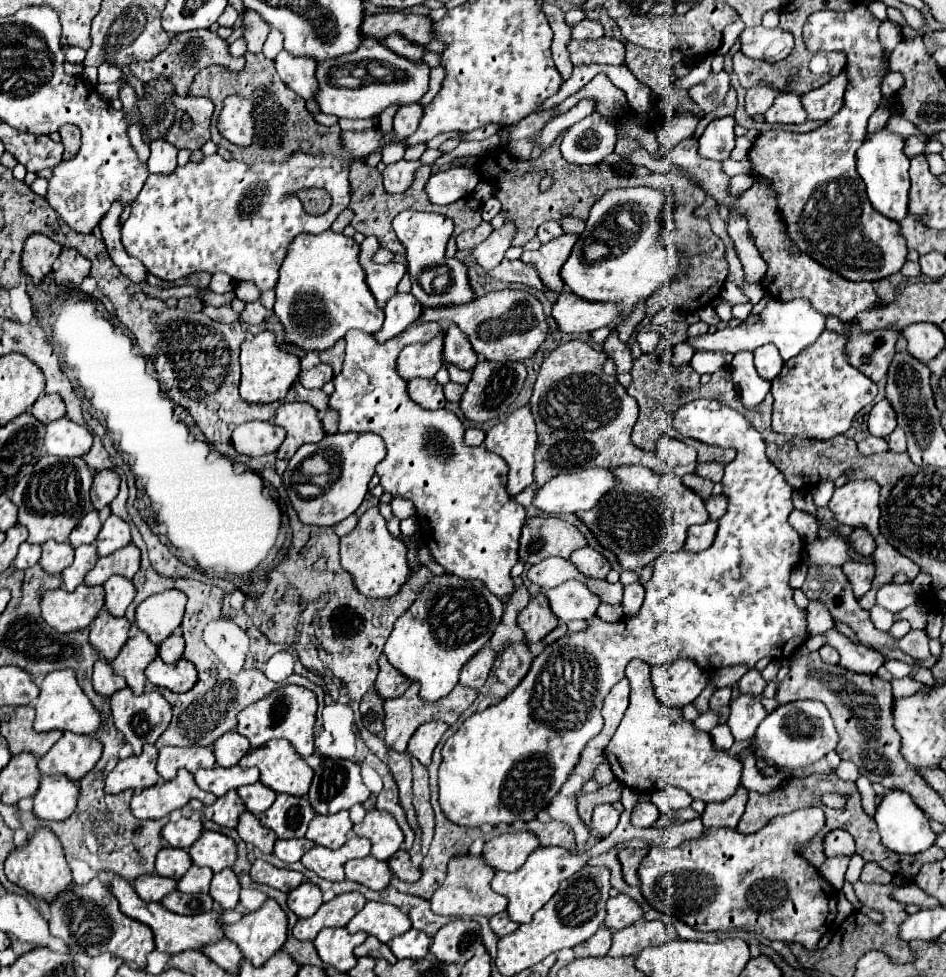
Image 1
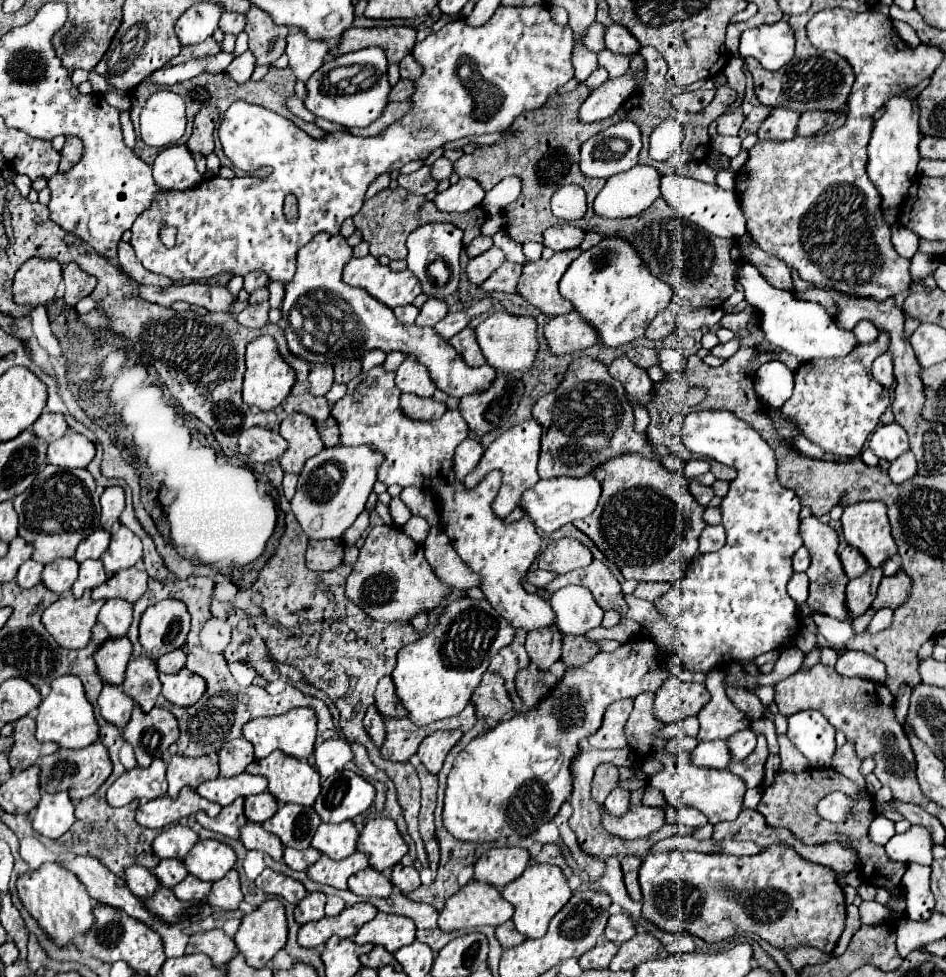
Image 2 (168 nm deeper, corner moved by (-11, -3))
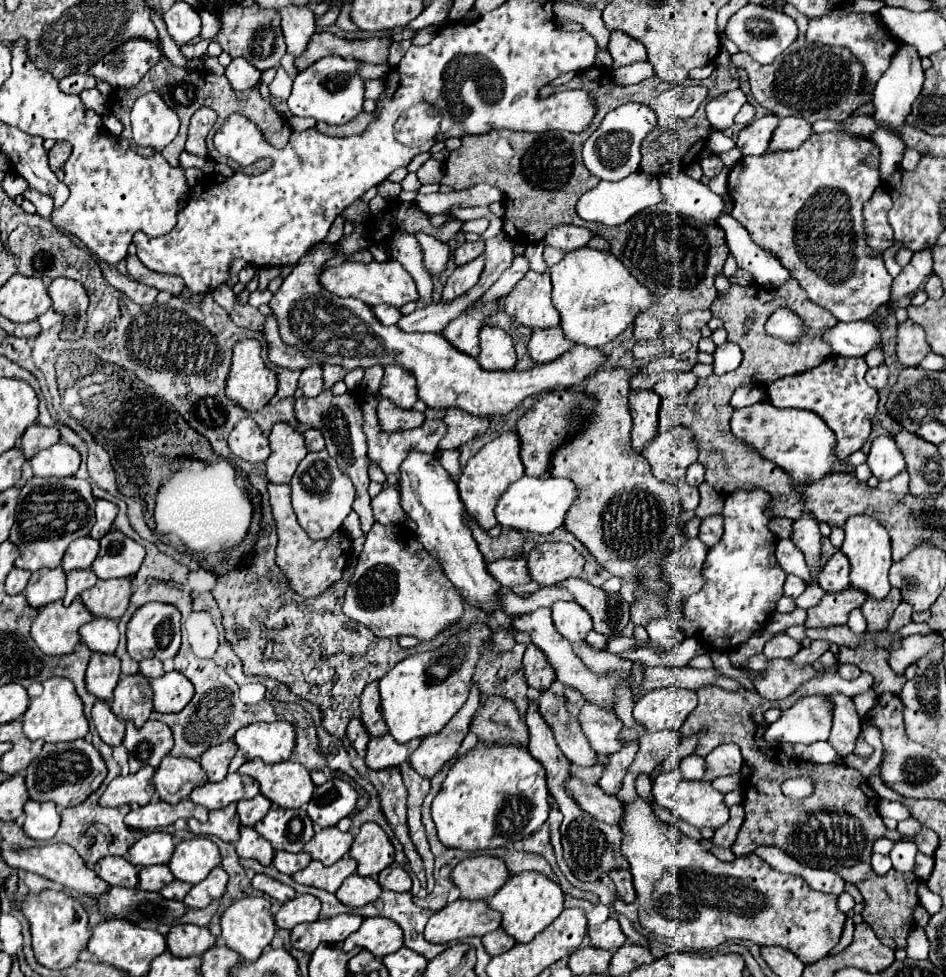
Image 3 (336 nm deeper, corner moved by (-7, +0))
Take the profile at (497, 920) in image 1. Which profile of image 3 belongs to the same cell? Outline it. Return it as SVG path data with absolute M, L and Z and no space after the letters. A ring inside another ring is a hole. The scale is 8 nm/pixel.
M497 928L491 934L487 934L485 938L481 938L481 942L483 942L483 948L489 956L497 956L497 954L515 946L515 940L509 934L505 934L501 928Z

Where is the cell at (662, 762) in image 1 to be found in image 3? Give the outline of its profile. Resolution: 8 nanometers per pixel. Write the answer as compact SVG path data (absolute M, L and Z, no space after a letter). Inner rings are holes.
M679 772L659 774L653 782L653 798L659 806L673 812L679 820L693 824L697 828L721 828L729 820L729 808L723 804L723 794L717 792L711 782L689 782L683 780Z

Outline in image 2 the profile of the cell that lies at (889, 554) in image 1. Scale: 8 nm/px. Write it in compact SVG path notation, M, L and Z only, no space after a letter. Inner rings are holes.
M899 569L897 575L883 577L879 591L877 591L877 597L871 607L873 609L881 609L881 607L897 609L907 601L911 589L913 589L913 579L909 579L909 575L905 575L905 571Z

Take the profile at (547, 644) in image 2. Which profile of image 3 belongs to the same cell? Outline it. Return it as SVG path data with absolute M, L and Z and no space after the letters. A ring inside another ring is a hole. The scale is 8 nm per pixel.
M529 644L523 656L523 666L525 666L525 680L531 688L537 692L545 692L553 684L553 668L545 660L545 654L537 650L535 644Z

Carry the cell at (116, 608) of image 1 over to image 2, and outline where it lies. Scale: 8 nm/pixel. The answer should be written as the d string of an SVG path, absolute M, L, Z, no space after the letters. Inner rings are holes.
M109 599L99 611L99 623L103 623L111 637L127 635L133 621L133 603L125 599Z

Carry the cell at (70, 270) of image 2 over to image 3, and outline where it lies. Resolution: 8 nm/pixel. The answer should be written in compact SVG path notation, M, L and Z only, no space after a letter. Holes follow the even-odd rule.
M57 278L47 286L47 292L53 302L53 310L63 316L63 330L59 338L69 342L79 340L87 326L89 298L85 288L77 280Z

